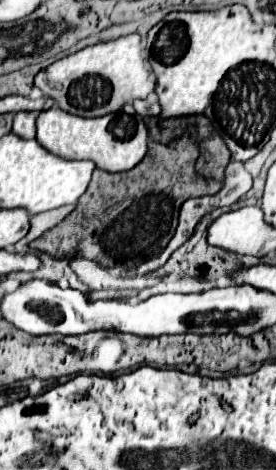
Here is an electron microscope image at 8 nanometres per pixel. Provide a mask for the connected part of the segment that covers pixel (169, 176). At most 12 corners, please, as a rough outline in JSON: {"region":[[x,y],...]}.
{"region":[[193,130],[149,140],[131,172],[95,168],[29,246],[105,268],[159,256],[181,204],[221,190]]}

